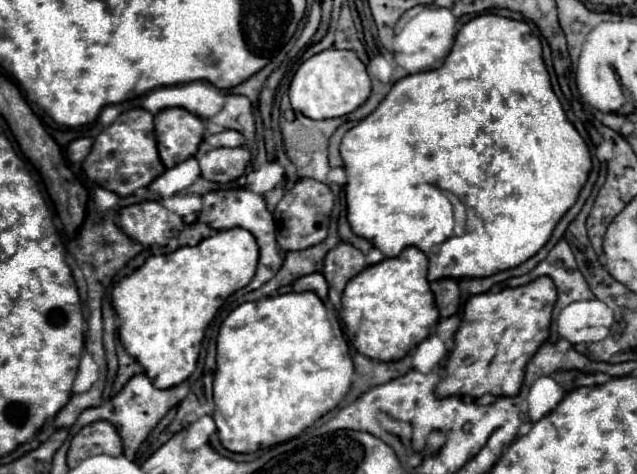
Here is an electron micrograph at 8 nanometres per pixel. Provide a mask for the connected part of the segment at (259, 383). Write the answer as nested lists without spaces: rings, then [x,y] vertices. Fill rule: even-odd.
[[[286,293],[238,305],[220,325],[214,375],[214,421],[222,445],[234,453],[254,453],[284,443],[332,411],[351,387],[354,365],[341,323],[328,315],[316,293]]]

